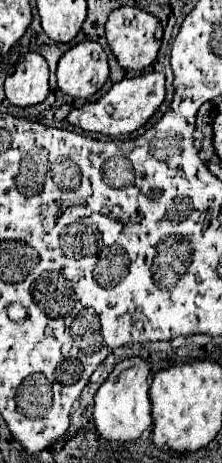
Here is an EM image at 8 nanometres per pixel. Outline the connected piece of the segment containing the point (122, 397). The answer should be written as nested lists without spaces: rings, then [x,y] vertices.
[[[140,357],[124,359],[114,367],[114,371],[108,375],[104,385],[98,389],[94,397],[94,411],[92,411],[96,433],[104,441],[120,441],[120,443],[136,441],[152,425],[150,401],[148,401],[150,381],[152,381],[150,363]]]

